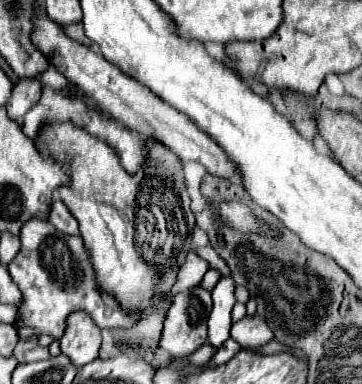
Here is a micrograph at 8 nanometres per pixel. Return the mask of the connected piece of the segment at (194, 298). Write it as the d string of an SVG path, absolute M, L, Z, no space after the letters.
M196 286L188 292L180 292L174 296L174 302L166 314L164 320L164 330L162 330L162 340L160 348L164 348L170 356L174 358L184 358L190 356L194 350L198 350L206 340L208 340L208 316L212 310L212 298L210 292L202 286Z

